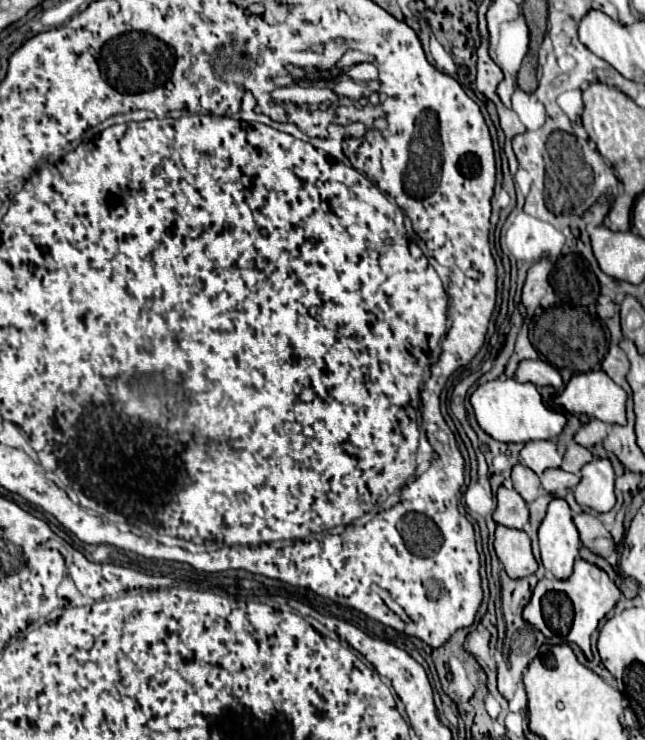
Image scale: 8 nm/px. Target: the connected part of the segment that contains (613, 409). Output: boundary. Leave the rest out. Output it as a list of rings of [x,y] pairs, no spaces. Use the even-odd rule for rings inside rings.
[[[595,370],[595,372],[583,372],[577,374],[569,380],[569,384],[565,386],[565,390],[555,398],[555,404],[563,406],[567,412],[571,414],[585,414],[589,418],[597,418],[605,424],[619,424],[625,426],[625,400],[627,394],[621,386],[617,386],[603,370]]]

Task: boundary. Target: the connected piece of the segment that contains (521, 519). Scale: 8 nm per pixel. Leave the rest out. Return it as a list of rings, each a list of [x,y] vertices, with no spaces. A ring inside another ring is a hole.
[[[501,486],[497,490],[497,510],[493,512],[493,520],[497,524],[523,530],[529,524],[529,508],[513,488]]]

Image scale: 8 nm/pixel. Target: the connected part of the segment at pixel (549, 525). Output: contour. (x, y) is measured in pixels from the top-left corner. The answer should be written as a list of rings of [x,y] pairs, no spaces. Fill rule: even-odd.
[[[561,498],[551,500],[547,516],[539,526],[539,548],[545,570],[549,570],[557,580],[571,576],[573,560],[579,554],[581,540],[571,520],[571,508]]]

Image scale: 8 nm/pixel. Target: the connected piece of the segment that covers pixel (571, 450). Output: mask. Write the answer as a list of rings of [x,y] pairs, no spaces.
[[[571,442],[571,444],[567,446],[565,456],[563,456],[563,464],[561,464],[561,468],[563,468],[565,472],[579,474],[579,470],[581,470],[587,462],[591,462],[591,458],[593,458],[593,456],[591,456],[591,452],[589,452],[587,448],[583,448],[583,446]]]

